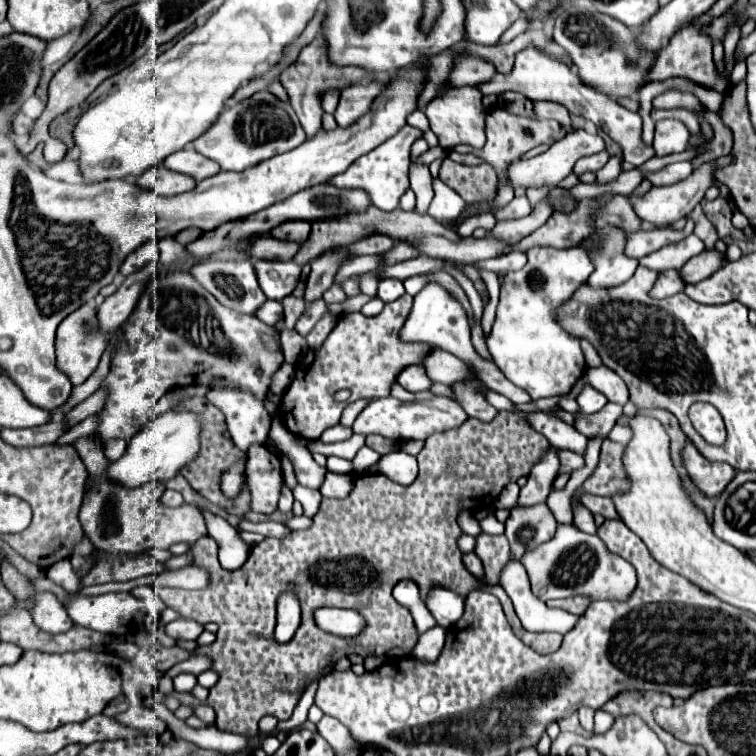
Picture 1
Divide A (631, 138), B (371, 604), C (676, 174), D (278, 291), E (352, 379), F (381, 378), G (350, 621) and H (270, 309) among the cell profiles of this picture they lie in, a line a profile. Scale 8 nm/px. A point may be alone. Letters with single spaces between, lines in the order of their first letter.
A
B
C
D
E F
G
H

